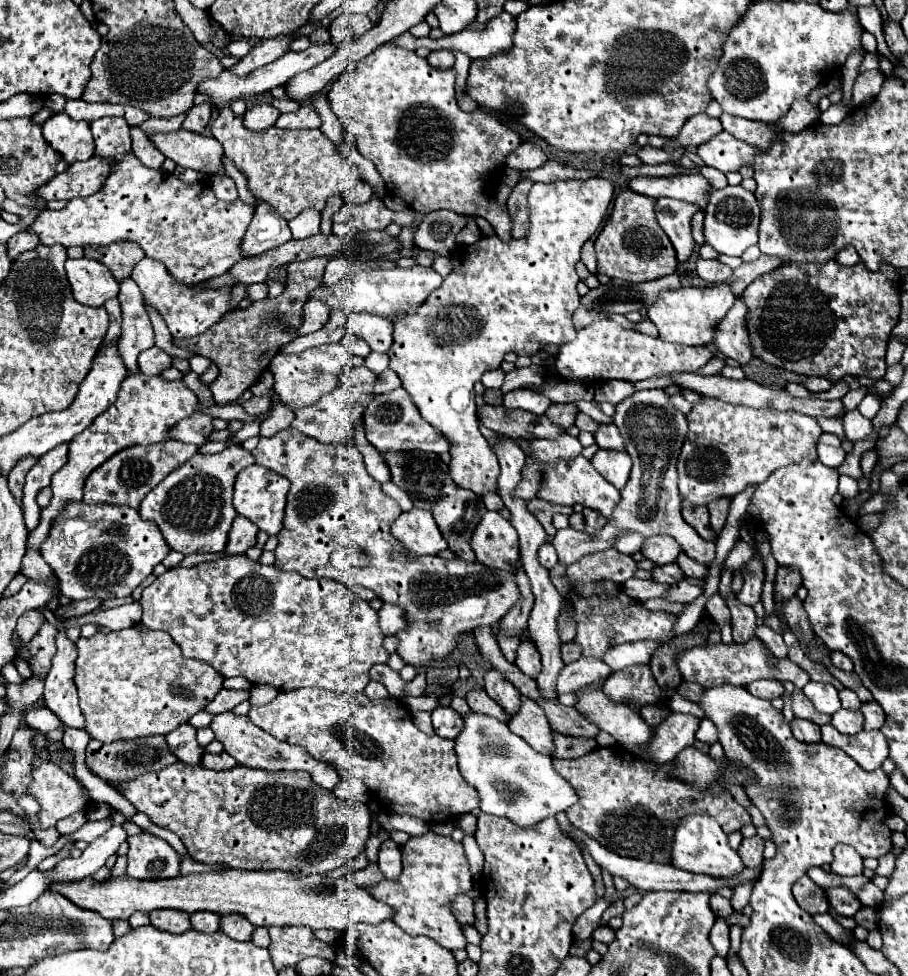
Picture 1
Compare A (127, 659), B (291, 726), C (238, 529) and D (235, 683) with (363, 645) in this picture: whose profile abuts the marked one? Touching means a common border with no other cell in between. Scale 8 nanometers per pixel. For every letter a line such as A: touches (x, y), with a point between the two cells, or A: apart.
A: touches (181, 650)
B: touches (322, 688)
C: touches (235, 555)
D: touches (240, 676)

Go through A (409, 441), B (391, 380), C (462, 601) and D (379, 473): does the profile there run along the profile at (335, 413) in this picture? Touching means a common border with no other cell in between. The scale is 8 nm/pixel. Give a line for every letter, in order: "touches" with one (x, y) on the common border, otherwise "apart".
A: touches (368, 404)
B: touches (374, 385)
C: touches (318, 440)
D: touches (355, 433)

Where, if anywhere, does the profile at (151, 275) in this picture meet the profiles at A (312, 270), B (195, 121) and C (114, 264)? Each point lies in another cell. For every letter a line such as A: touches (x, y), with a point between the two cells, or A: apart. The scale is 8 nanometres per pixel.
A: touches (206, 329)
B: apart
C: touches (135, 264)

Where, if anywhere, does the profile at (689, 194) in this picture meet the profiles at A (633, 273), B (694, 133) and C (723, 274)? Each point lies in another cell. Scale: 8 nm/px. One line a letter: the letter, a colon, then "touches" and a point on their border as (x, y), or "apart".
A: touches (640, 193)
B: apart
C: apart

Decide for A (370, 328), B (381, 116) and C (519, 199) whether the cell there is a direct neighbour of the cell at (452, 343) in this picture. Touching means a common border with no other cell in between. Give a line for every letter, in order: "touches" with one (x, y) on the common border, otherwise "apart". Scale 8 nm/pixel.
A: touches (392, 336)
B: touches (503, 240)
C: touches (529, 215)

